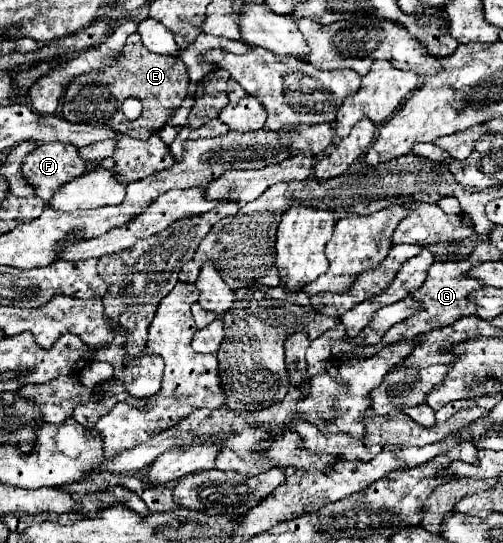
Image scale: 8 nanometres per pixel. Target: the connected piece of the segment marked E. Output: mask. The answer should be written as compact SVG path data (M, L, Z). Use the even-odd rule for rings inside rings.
M138 32L128 36L123 48L123 60L101 72L77 76L67 86L63 102L63 118L69 122L89 122L89 124L107 124L119 130L127 130L121 104L125 98L135 96L143 102L143 114L135 120L135 138L149 138L159 132L169 122L169 116L181 106L187 96L189 76L179 58L159 56L149 52Z

